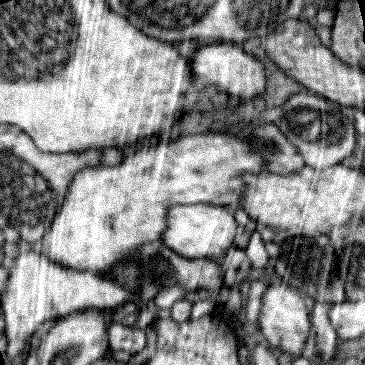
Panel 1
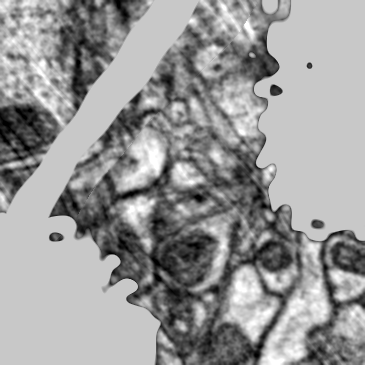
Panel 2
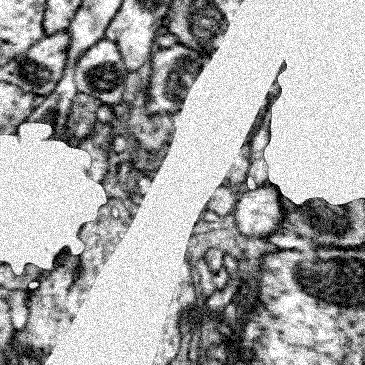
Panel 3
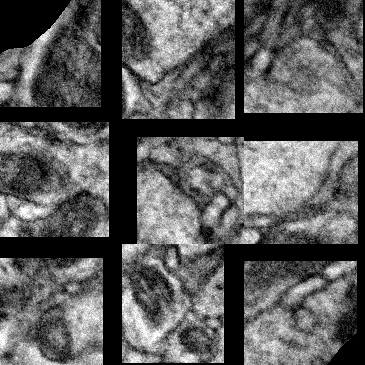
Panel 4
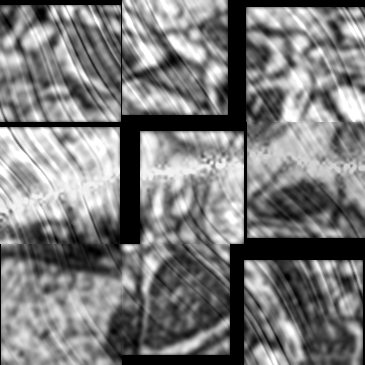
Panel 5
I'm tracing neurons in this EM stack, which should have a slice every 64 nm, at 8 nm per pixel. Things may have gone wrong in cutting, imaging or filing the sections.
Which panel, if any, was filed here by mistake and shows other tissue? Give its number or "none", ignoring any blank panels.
1

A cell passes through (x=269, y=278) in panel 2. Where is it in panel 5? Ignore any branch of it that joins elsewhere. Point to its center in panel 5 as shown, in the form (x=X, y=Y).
(x=262, y=117)

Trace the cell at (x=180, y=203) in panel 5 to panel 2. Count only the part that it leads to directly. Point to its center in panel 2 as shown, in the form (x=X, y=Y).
(x=183, y=176)

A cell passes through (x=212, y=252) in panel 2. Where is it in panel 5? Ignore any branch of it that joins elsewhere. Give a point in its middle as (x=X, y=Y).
(x=307, y=193)

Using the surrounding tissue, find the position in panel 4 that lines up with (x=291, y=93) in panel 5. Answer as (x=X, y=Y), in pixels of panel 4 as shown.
(x=145, y=333)

